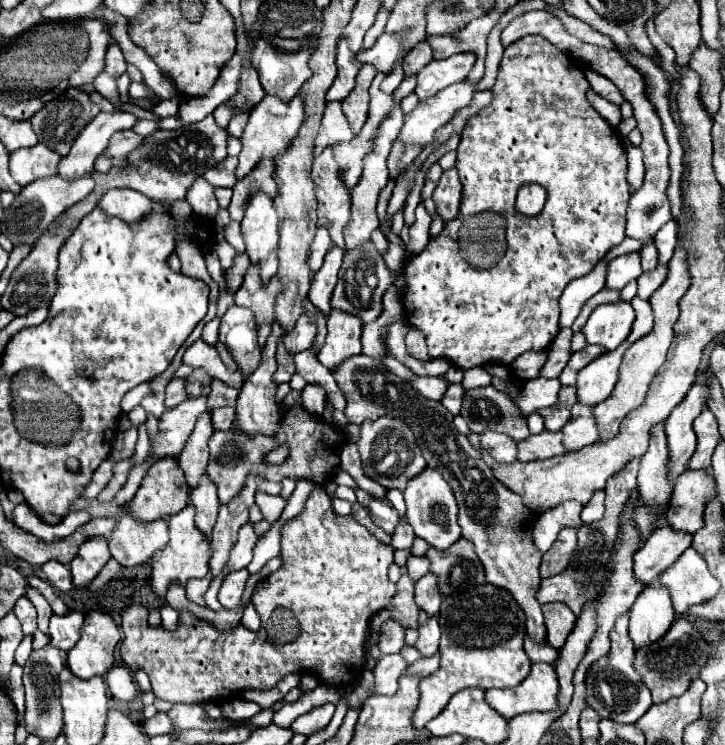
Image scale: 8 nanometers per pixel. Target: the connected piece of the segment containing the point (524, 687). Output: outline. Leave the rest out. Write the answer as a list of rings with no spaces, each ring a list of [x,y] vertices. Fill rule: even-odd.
[[[531,664],[529,676],[517,688],[491,688],[485,690],[487,704],[497,710],[505,720],[525,712],[555,710],[557,674],[551,664]]]

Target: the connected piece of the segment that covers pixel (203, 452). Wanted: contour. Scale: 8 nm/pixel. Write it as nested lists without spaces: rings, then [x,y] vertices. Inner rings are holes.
[[[203,414],[197,420],[197,426],[193,430],[193,434],[189,436],[189,442],[185,446],[185,450],[179,454],[179,468],[185,474],[185,480],[189,484],[189,490],[197,488],[201,476],[205,474],[207,462],[209,462],[209,448],[207,448],[207,440],[213,434],[213,426],[211,426],[211,416]]]

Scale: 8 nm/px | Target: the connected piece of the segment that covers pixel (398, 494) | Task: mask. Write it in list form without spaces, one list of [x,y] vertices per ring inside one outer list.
[[[389,490],[389,492],[387,492],[387,500],[395,506],[395,510],[399,512],[399,516],[405,516],[406,504],[401,490]]]

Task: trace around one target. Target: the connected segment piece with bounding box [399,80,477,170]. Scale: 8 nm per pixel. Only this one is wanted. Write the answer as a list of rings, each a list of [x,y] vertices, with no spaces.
[[[469,80],[457,82],[457,84],[447,86],[445,90],[441,90],[441,94],[437,94],[437,98],[431,98],[429,102],[419,102],[417,108],[413,110],[413,114],[407,114],[407,116],[405,116],[405,124],[403,124],[403,128],[401,128],[399,140],[405,142],[407,150],[405,150],[403,158],[401,158],[399,170],[405,170],[405,168],[419,156],[419,152],[425,148],[425,144],[431,144],[431,142],[433,142],[435,130],[439,130],[441,126],[445,126],[445,124],[455,116],[455,112],[459,112],[461,108],[465,108],[465,106],[471,104],[475,92],[477,92],[477,84],[475,84],[475,82],[469,82]]]

